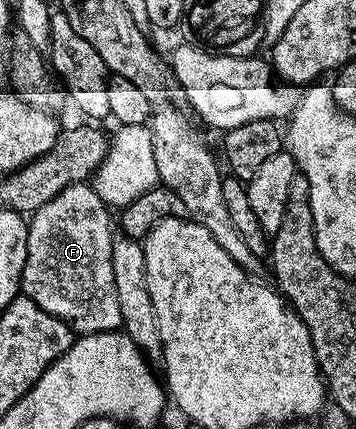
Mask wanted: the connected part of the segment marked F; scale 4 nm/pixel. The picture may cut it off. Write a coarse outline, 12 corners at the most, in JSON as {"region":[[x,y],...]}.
{"region":[[78,182],[27,223],[22,293],[80,335],[123,325],[111,214]]}

